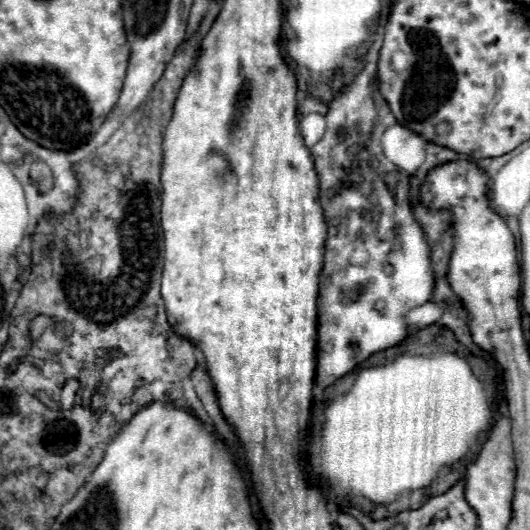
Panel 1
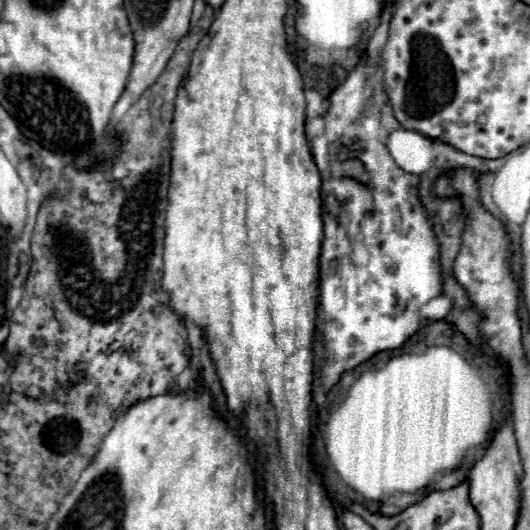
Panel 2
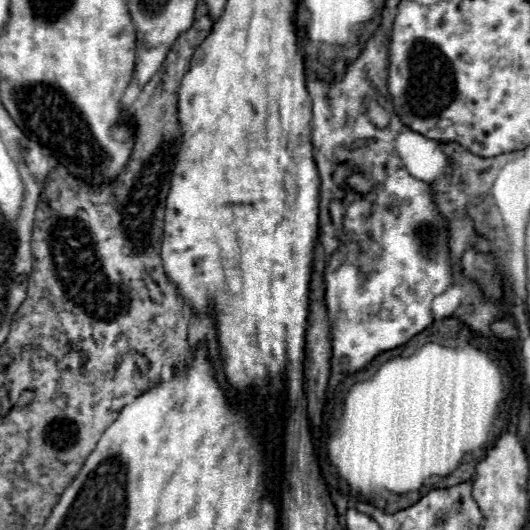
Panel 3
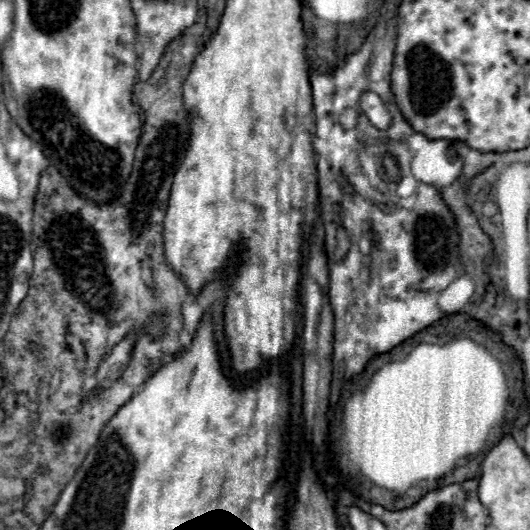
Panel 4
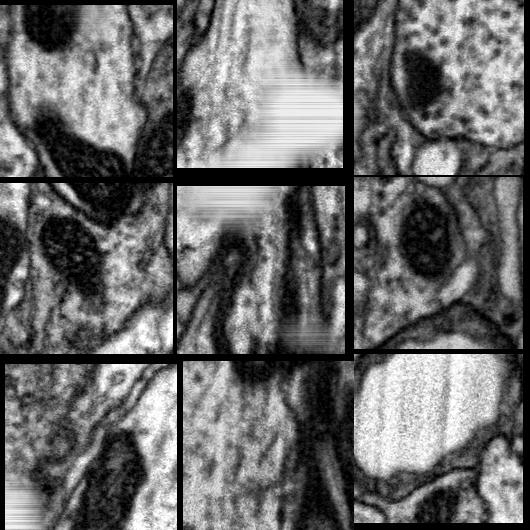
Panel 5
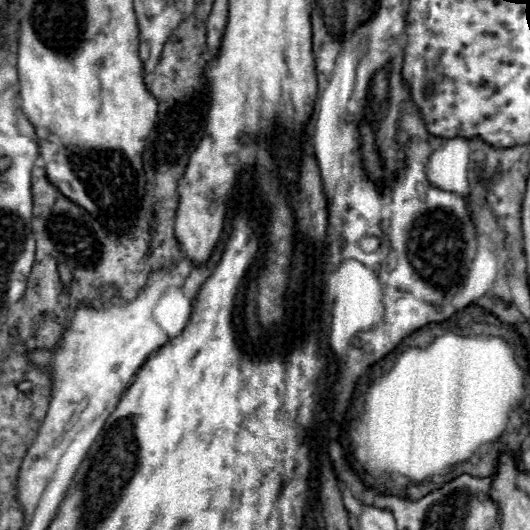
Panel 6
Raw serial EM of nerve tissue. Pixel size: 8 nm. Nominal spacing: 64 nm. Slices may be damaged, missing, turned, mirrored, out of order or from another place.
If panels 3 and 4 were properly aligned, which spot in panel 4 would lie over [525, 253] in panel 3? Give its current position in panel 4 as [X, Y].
[525, 253]

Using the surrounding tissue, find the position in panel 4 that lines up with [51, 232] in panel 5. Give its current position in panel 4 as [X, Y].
[55, 226]

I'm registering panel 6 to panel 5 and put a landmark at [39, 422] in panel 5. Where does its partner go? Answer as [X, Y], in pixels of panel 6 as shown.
[35, 412]

